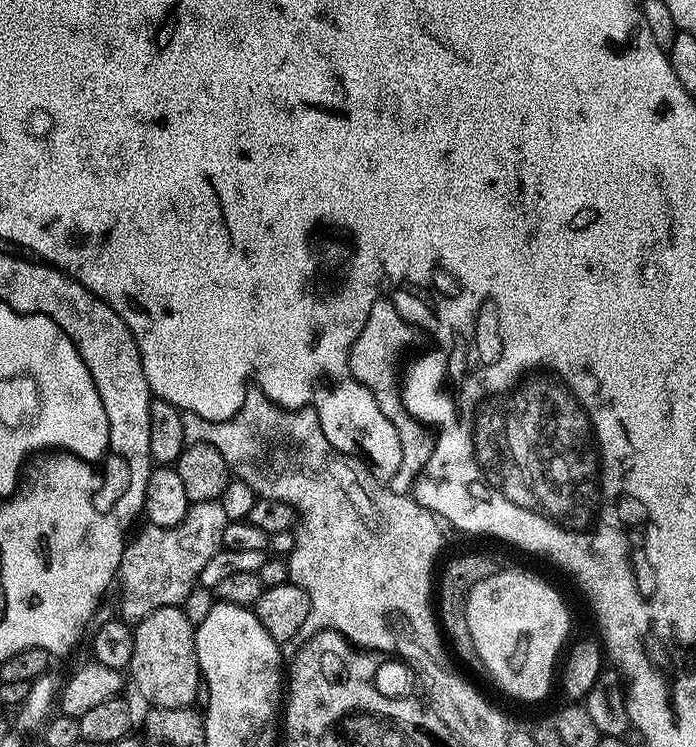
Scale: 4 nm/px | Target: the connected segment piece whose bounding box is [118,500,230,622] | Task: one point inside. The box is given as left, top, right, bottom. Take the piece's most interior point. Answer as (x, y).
(159, 565)

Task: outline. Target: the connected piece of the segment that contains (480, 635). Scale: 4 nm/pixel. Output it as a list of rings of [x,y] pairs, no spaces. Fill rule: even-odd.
[[[516,568],[498,570],[490,574],[490,578],[482,578],[474,590],[470,590],[470,598],[466,602],[466,626],[470,626],[470,638],[474,638],[474,646],[484,663],[483,671],[489,672],[496,679],[496,684],[508,696],[513,696],[516,700],[544,700],[548,696],[548,691],[552,688],[552,675],[554,677],[558,672],[558,661],[565,651],[568,640],[568,608],[564,605],[564,600],[560,597],[560,592],[556,588],[551,588],[544,580],[539,580],[532,572],[519,572]]]

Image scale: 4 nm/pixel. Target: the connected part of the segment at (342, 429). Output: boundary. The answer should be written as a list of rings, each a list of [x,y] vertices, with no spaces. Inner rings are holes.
[[[354,376],[348,380],[330,382],[326,395],[316,395],[315,407],[320,408],[320,416],[324,416],[326,435],[332,436],[330,444],[340,444],[340,448],[348,448],[348,452],[364,452],[364,456],[372,456],[372,464],[376,464],[376,472],[380,476],[388,476],[388,472],[398,470],[398,460],[402,460],[402,448],[397,447],[400,440],[400,430],[396,424],[387,424],[386,416],[376,412],[376,404],[360,392],[363,382],[357,382]]]

